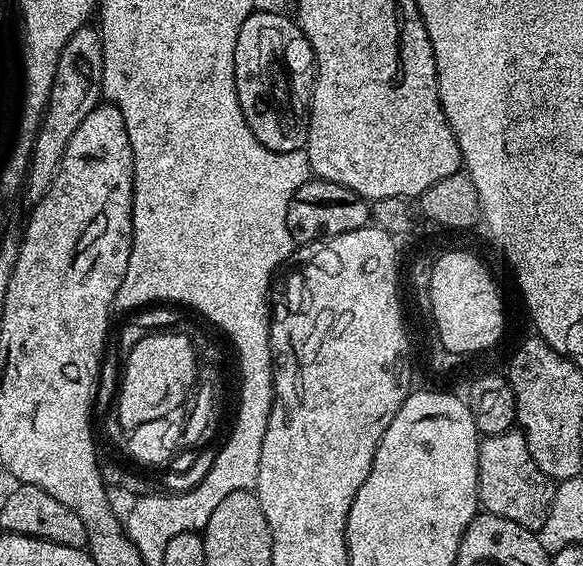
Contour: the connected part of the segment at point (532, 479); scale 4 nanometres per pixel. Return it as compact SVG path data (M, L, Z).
M521 431L487 436L478 445L478 498L485 511L524 526L529 532L541 533L552 506L555 485L538 470L528 454Z

